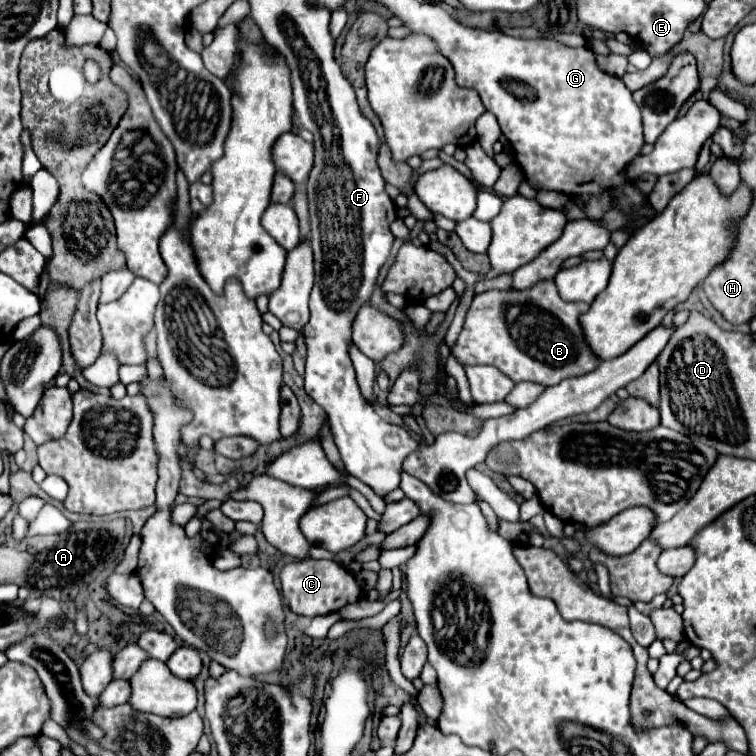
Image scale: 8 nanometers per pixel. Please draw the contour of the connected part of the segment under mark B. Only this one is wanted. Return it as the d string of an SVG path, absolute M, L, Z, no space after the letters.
M538 282L536 286L518 292L518 290L488 290L482 294L476 294L472 300L472 306L466 314L464 328L460 332L460 338L456 346L452 348L452 354L460 364L486 364L494 366L500 372L504 372L514 382L538 382L544 386L554 386L560 380L582 376L592 372L596 366L600 366L602 360L598 360L592 352L592 348L586 342L584 330L580 326L580 316L588 312L588 304L584 302L564 302L558 296L554 282Z

